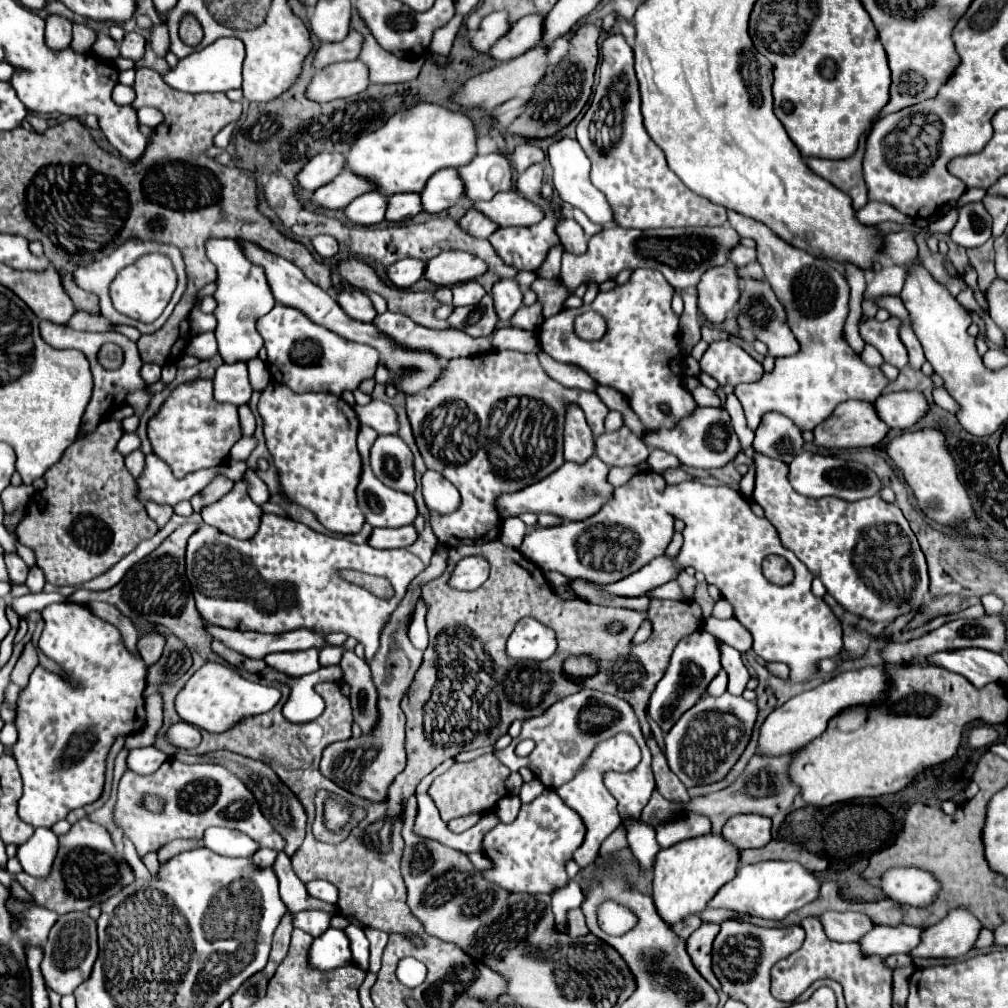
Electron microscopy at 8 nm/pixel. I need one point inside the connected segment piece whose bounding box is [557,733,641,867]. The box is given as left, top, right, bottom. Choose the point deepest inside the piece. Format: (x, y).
(586, 794)

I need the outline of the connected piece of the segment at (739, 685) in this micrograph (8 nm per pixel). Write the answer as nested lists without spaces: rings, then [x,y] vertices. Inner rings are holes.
[[[719,641],[719,649],[721,649],[721,665],[729,675],[727,691],[733,695],[741,695],[749,681],[749,671],[741,661],[741,653],[723,641]]]

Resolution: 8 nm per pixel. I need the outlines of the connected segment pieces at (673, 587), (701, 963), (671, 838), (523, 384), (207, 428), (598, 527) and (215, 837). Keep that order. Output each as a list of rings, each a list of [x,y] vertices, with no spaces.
[[[669,581],[653,591],[647,593],[647,597],[657,597],[657,599],[683,599],[683,593],[675,581]]]
[[[703,923],[687,939],[687,953],[689,953],[691,963],[695,965],[695,969],[721,993],[719,981],[715,979],[715,975],[711,971],[711,945],[713,945],[713,939],[715,939],[717,933],[719,933],[719,925]]]
[[[691,813],[687,817],[663,823],[657,827],[657,843],[661,849],[671,847],[675,843],[681,843],[685,839],[693,839],[693,837],[703,837],[711,831],[711,823],[707,817]]]
[[[489,351],[475,357],[451,359],[445,365],[443,375],[427,391],[407,397],[405,403],[407,417],[411,421],[413,435],[427,469],[441,473],[461,493],[461,507],[455,513],[445,517],[435,513],[431,515],[431,527],[443,545],[457,547],[465,539],[471,541],[497,539],[503,523],[497,511],[497,497],[501,497],[503,493],[521,491],[545,479],[549,473],[553,473],[565,463],[563,415],[567,403],[577,403],[585,411],[587,423],[595,437],[605,431],[603,419],[609,413],[609,409],[595,391],[567,389],[559,385],[557,381],[547,377],[547,373],[541,369],[537,355],[525,355],[519,351]]]
[[[197,379],[193,383],[183,383],[171,391],[157,415],[149,419],[147,435],[153,453],[171,467],[177,479],[181,479],[187,473],[217,467],[227,459],[229,449],[241,439],[237,407],[217,403],[213,399],[211,381]]]
[[[653,471],[637,473],[627,485],[615,489],[615,499],[601,509],[601,513],[585,519],[585,521],[567,521],[557,527],[533,529],[525,535],[519,551],[527,559],[531,559],[541,571],[559,571],[567,577],[585,577],[597,583],[611,583],[635,573],[651,559],[661,557],[671,543],[673,537],[673,515],[659,509],[659,493],[665,491],[665,479]]]
[[[209,827],[203,835],[207,849],[225,857],[251,857],[257,851],[257,843],[241,831],[231,831],[225,827]]]

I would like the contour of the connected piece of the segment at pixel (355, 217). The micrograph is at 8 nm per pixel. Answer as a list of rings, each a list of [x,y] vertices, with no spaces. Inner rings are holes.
[[[369,191],[363,193],[361,197],[355,197],[347,207],[345,207],[345,217],[355,223],[355,225],[375,225],[383,221],[387,209],[387,197]]]

